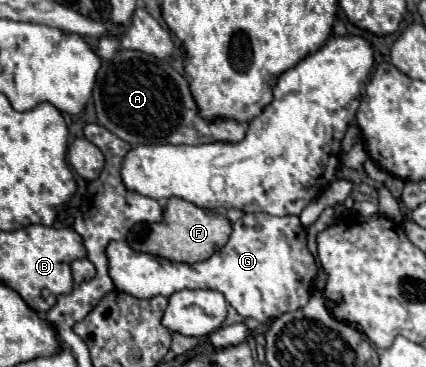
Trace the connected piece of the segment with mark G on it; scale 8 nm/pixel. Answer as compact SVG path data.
M244 214L234 222L232 238L224 244L224 248L216 250L208 260L194 264L170 262L158 256L150 256L144 252L134 252L126 242L110 242L106 248L110 260L110 278L120 292L128 292L136 298L152 298L152 296L172 296L184 288L210 288L224 294L226 302L244 318L254 318L258 322L276 320L284 312L294 312L302 308L310 300L310 284L316 278L316 262L306 246L306 228L300 224L298 216L268 216L268 214Z

